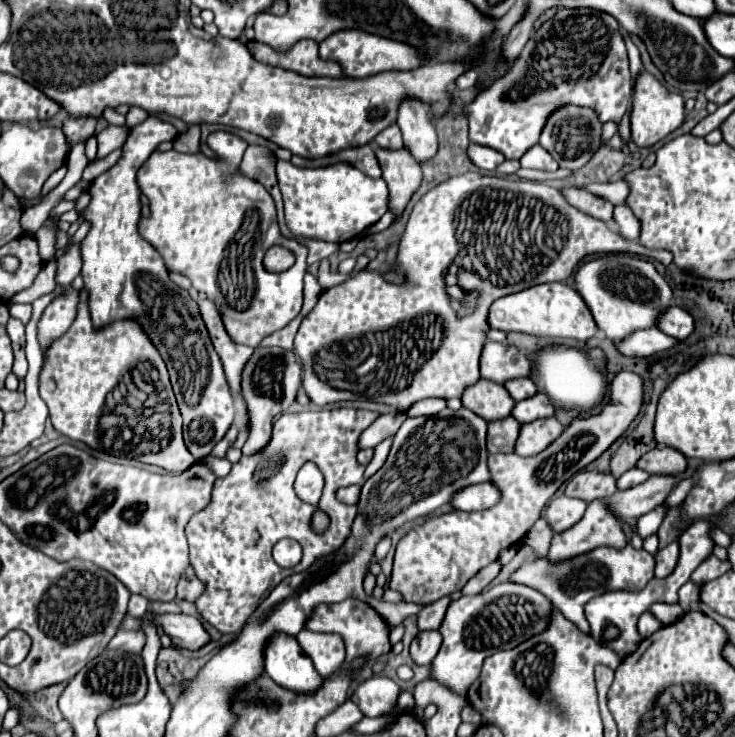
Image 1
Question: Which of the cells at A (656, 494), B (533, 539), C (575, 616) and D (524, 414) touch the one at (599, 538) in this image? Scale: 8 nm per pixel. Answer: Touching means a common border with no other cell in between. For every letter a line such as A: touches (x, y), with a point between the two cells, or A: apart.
A: touches (613, 511)
B: touches (550, 544)
C: touches (586, 552)
D: apart

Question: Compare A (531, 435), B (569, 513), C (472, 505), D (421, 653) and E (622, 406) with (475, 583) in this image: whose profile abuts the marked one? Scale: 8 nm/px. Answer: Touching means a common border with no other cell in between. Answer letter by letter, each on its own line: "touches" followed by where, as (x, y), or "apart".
A: apart
B: apart
C: apart
D: apart
E: touches (476, 573)

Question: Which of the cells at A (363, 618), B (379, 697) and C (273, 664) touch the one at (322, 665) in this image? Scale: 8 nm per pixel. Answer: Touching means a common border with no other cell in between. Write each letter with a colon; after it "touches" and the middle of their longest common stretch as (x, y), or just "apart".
A: touches (334, 633)
B: apart
C: touches (308, 657)

